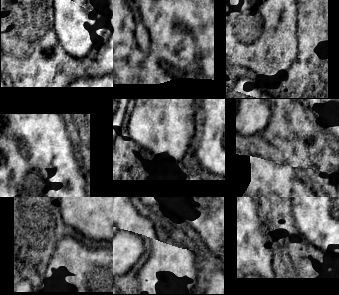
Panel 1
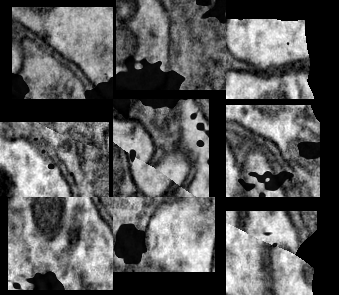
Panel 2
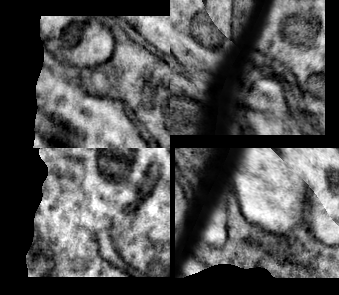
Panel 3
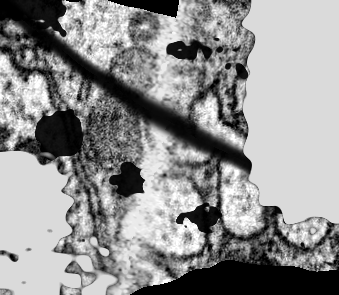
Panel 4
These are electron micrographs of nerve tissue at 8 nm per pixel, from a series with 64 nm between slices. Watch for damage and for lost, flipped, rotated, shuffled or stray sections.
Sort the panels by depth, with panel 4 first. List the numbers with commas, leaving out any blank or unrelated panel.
4, 3, 2, 1

